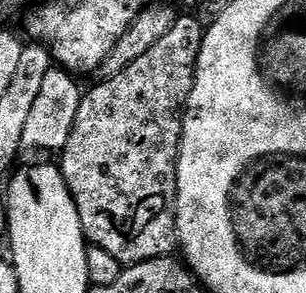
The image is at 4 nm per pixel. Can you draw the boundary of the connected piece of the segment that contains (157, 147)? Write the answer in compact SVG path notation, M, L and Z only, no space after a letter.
M178 18L177 23L171 25L171 33L166 33L152 49L147 49L147 53L143 53L143 57L139 57L139 61L131 61L131 65L127 65L127 69L123 69L123 73L119 73L115 77L101 79L98 82L98 87L93 87L90 91L88 88L81 96L79 113L75 117L71 137L67 141L65 150L60 152L59 166L65 178L65 184L69 187L71 197L79 209L79 221L85 230L86 240L94 247L107 249L107 253L111 253L111 257L115 257L115 261L119 261L122 265L142 263L152 259L164 259L172 256L178 250L177 208L175 204L177 202L177 157L181 150L183 108L189 98L189 91L193 88L193 75L197 72L201 42L204 39L203 23L201 27L201 23L197 19Z

